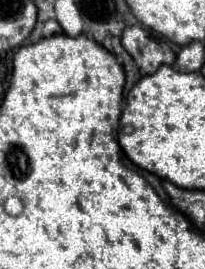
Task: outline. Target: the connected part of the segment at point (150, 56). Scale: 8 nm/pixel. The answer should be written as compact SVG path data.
M128 26L122 32L122 46L134 58L142 76L154 74L162 64L174 64L176 60L170 46L158 42L142 26Z

